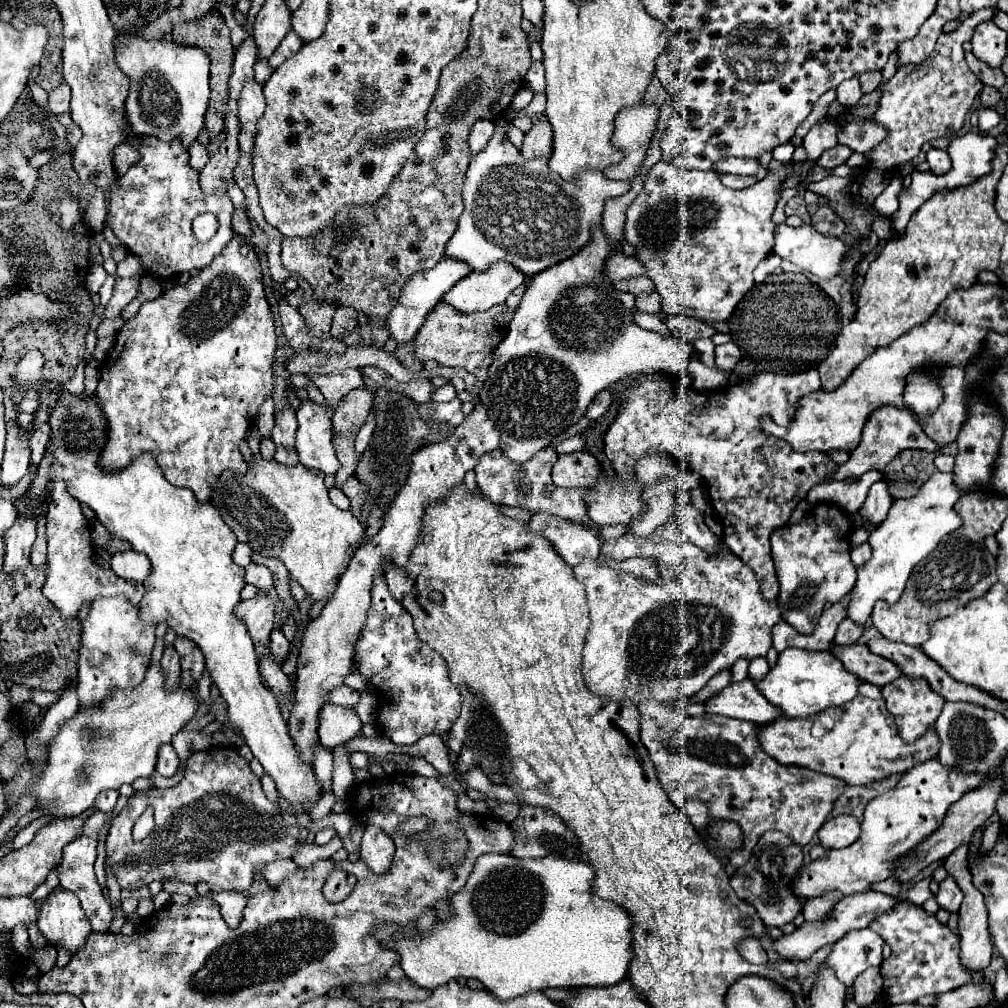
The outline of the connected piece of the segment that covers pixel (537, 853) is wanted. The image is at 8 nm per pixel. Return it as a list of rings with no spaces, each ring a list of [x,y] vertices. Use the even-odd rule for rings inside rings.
[[[524,806],[518,818],[510,824],[510,828],[516,834],[516,846],[512,850],[512,856],[518,858],[542,858],[542,856],[558,856],[558,858],[580,858],[580,840],[568,830],[568,826],[562,822],[558,814],[552,814],[552,810],[544,810],[538,806]]]

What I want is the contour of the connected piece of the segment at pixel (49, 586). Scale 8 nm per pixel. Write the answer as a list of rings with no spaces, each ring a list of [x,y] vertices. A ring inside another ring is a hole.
[[[56,482],[48,516],[46,516],[46,536],[48,536],[48,562],[46,562],[46,580],[44,580],[44,596],[60,610],[64,618],[76,618],[82,604],[94,602],[100,596],[126,596],[134,606],[140,604],[144,586],[132,580],[124,580],[116,576],[112,568],[100,566],[90,542],[90,522],[84,518],[80,502],[68,494],[66,482]]]

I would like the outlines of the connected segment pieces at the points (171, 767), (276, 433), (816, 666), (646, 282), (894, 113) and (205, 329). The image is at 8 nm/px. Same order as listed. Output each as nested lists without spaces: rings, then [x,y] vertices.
[[[172,744],[160,746],[160,754],[158,754],[158,760],[156,760],[156,772],[170,778],[170,776],[176,774],[178,764],[180,764],[180,758],[178,758],[176,750],[172,748]]]
[[[284,410],[276,414],[276,426],[272,430],[272,440],[276,446],[294,446],[296,436],[296,412]]]
[[[788,648],[780,654],[778,664],[768,672],[768,676],[756,682],[756,688],[766,696],[766,700],[782,710],[786,718],[810,718],[826,708],[842,706],[856,698],[860,678],[848,672],[838,658],[826,652],[808,652],[800,648]]]
[[[640,276],[640,278],[628,278],[628,280],[620,280],[616,284],[618,290],[624,290],[624,292],[630,292],[634,296],[642,294],[642,292],[648,292],[648,290],[654,290],[654,282],[646,276]]]
[[[988,6],[984,10],[978,10],[976,14],[966,16],[958,30],[942,34],[938,38],[934,52],[922,64],[918,64],[916,70],[910,72],[906,66],[902,66],[896,72],[896,76],[882,86],[884,94],[880,98],[874,118],[878,124],[886,126],[888,138],[882,144],[878,144],[870,154],[866,154],[870,158],[868,168],[892,170],[894,166],[904,164],[906,158],[916,158],[924,142],[940,136],[954,136],[964,126],[972,102],[984,86],[968,70],[962,44],[964,40],[972,38],[974,28],[980,22],[992,20],[994,12],[998,12],[998,6]]]
[[[236,234],[230,244],[224,248],[224,252],[220,256],[216,256],[212,260],[210,266],[206,266],[204,270],[200,270],[200,274],[192,276],[188,280],[188,284],[184,286],[174,286],[170,290],[166,290],[164,294],[160,294],[156,300],[144,302],[142,308],[138,310],[138,314],[130,320],[126,320],[126,324],[122,326],[122,330],[118,332],[114,346],[110,350],[110,354],[106,356],[106,360],[100,366],[100,382],[98,382],[98,390],[96,396],[102,404],[102,414],[108,422],[108,442],[102,446],[100,452],[100,468],[104,470],[122,470],[128,464],[132,464],[140,452],[150,452],[158,466],[162,468],[164,478],[174,484],[174,486],[186,486],[194,492],[196,500],[200,504],[206,504],[212,496],[212,484],[214,480],[224,472],[224,470],[232,470],[232,472],[246,472],[246,462],[238,450],[240,442],[244,440],[246,432],[250,430],[258,408],[262,406],[262,402],[272,396],[274,390],[274,376],[272,376],[272,366],[274,366],[274,350],[276,350],[276,332],[274,332],[274,320],[270,314],[270,306],[266,302],[264,296],[264,286],[262,286],[262,272],[258,268],[258,258],[254,248],[246,246],[242,242],[242,238]]]

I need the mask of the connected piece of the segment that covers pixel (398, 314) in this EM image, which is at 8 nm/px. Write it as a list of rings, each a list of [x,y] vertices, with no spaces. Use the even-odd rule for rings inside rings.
[[[442,258],[434,268],[430,270],[424,270],[424,272],[418,272],[414,274],[406,286],[402,288],[402,296],[398,300],[398,306],[392,308],[392,312],[388,314],[388,322],[386,322],[386,328],[390,332],[390,338],[396,340],[398,346],[410,342],[416,332],[420,330],[422,322],[424,322],[424,316],[436,306],[436,302],[440,302],[440,298],[460,280],[464,278],[468,272],[472,272],[472,268],[464,262],[458,262],[458,260],[450,260],[450,258]]]

